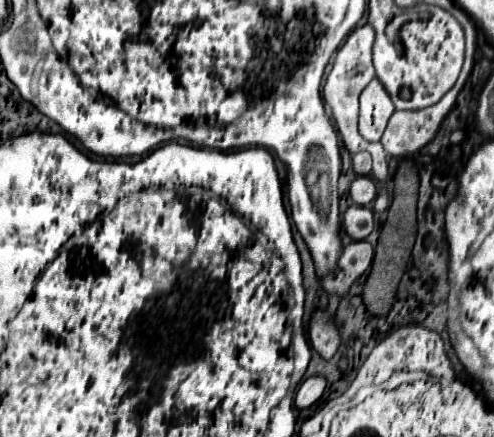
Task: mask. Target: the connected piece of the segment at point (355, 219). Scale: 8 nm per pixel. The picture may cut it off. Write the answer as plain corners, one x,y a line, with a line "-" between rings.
351,206
343,214
343,230
353,240
365,240
375,224
375,214
372,209
364,206

